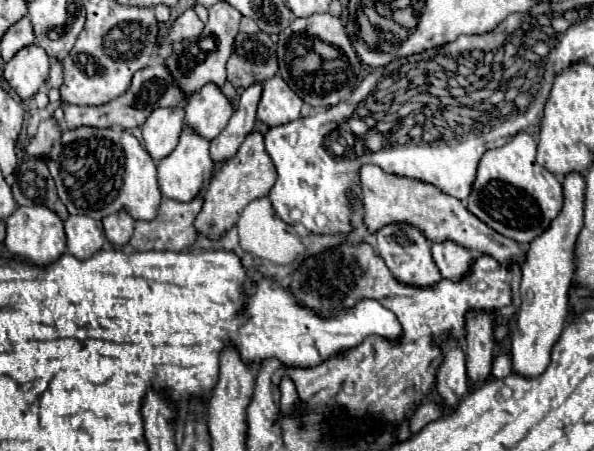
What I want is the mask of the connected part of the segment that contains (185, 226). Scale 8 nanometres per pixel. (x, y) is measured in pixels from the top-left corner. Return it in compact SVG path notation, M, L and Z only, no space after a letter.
M202 190L202 194L196 200L186 202L186 204L174 202L170 198L162 198L158 216L154 220L150 220L150 222L138 220L136 226L134 226L134 236L130 238L128 244L134 250L140 250L140 252L144 252L144 250L172 250L172 252L180 252L182 248L192 246L196 236L198 236L198 232L194 228L194 218L196 218L196 214L202 208L202 196L204 196L204 190Z

